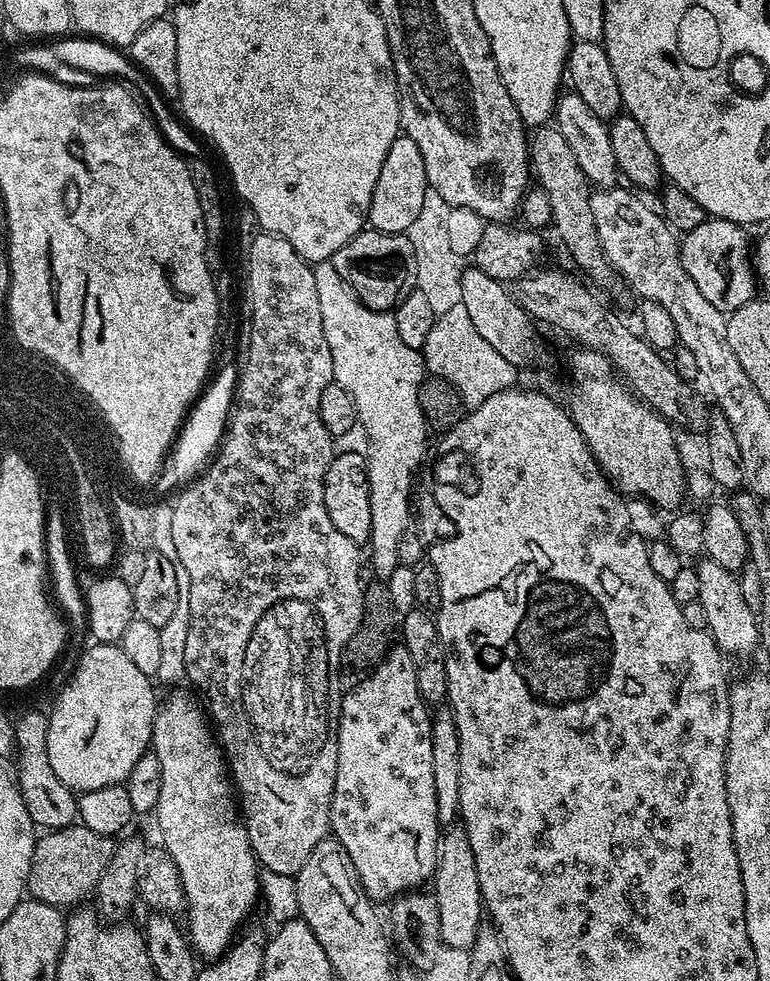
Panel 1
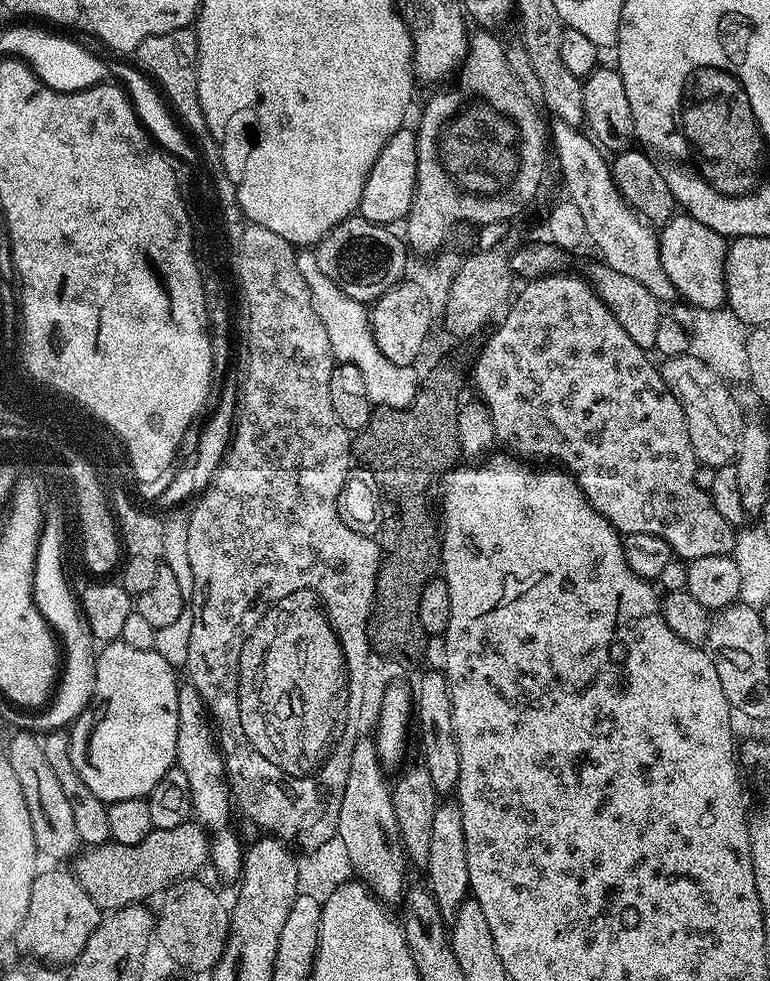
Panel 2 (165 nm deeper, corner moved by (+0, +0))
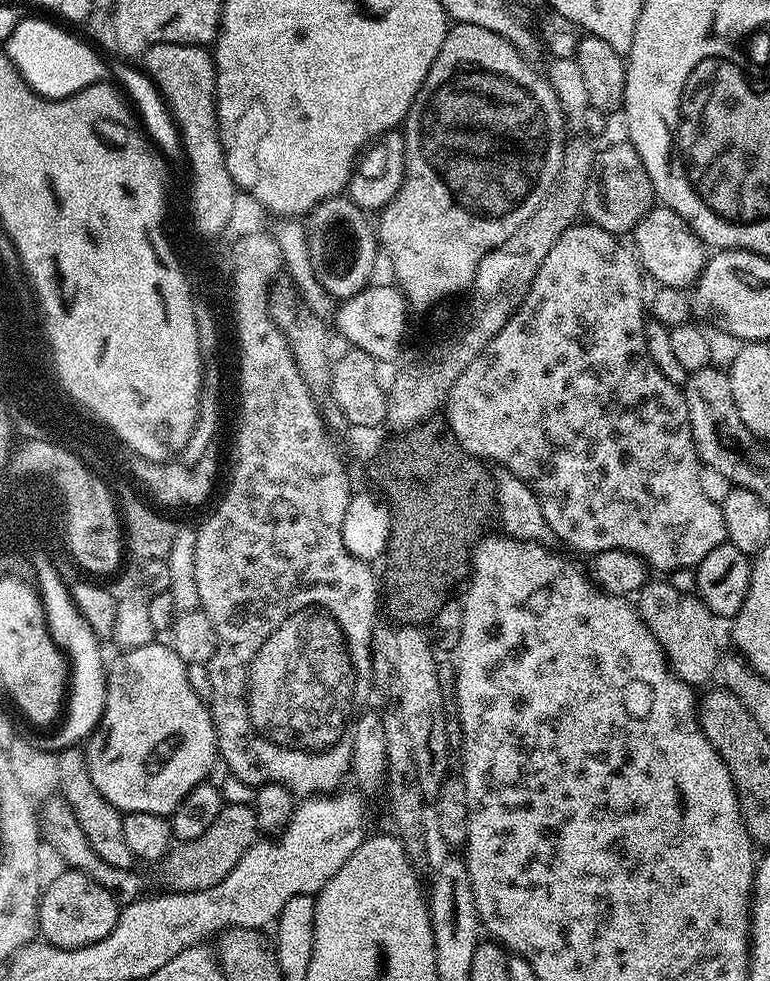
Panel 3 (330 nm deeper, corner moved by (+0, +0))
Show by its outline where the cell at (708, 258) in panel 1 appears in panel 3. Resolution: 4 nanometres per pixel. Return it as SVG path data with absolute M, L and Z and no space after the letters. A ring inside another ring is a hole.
M653 206L632 229L630 240L641 269L649 277L652 275L657 280L657 285L688 290L702 274L706 263L706 245L698 239L696 231L681 216L674 214L674 210Z

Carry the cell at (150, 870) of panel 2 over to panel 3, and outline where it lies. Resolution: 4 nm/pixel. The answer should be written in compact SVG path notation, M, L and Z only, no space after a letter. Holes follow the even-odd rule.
M225 803L224 808L210 822L210 830L197 840L185 840L177 843L163 860L159 861L160 876L164 879L164 888L174 892L197 892L210 890L210 886L218 886L234 866L238 866L238 858L250 850L250 846L258 839L256 827L256 809L252 804L234 805Z

